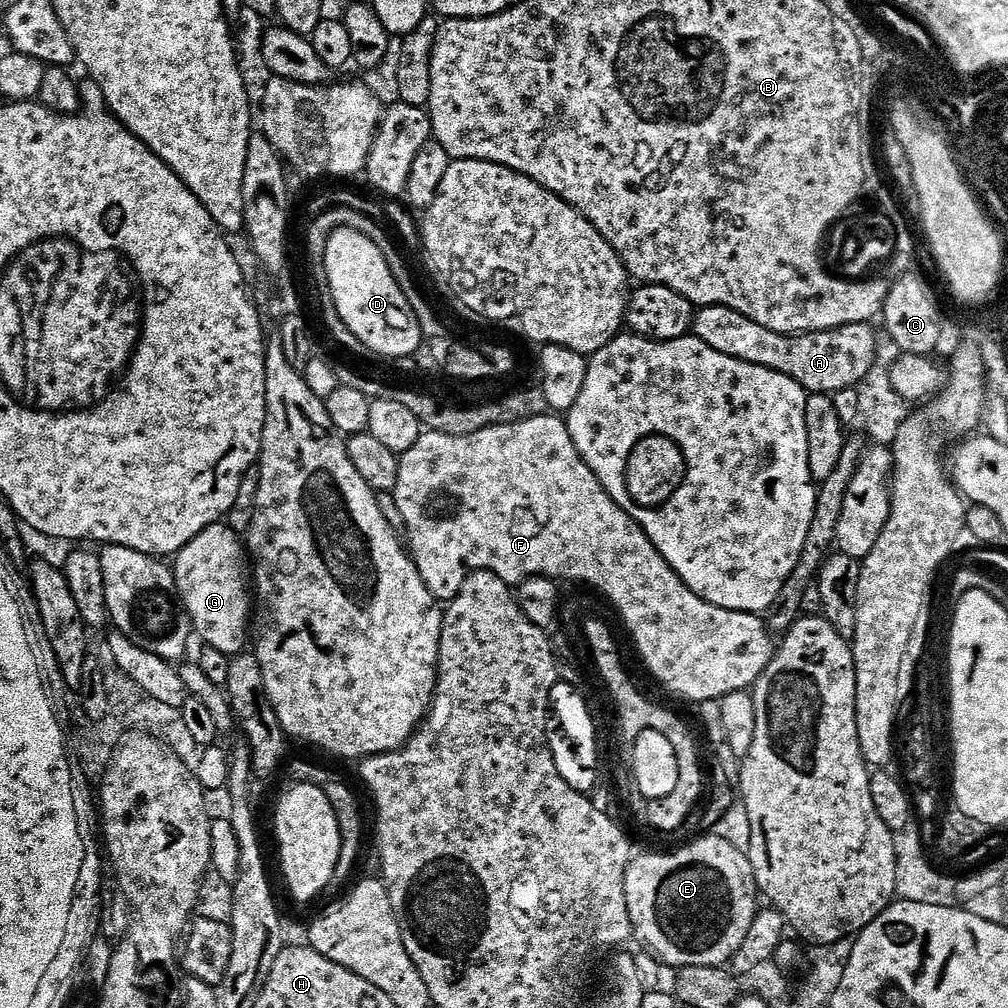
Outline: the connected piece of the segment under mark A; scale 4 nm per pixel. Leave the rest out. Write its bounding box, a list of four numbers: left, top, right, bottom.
[692,306,877,394]

